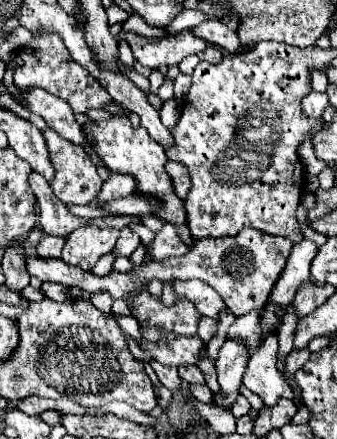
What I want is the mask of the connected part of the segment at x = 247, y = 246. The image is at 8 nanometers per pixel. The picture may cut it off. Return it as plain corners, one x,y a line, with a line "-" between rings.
247,228
245,232
239,232
237,236
231,238
217,238
217,240
199,240
191,252
183,256
171,256
165,260
153,260
145,262
141,266
133,266
129,272
111,272
105,278
93,276
89,272
81,272
81,268
73,268
65,264
61,258
39,258
39,256
27,256
25,254
25,268
31,276
37,276
43,282
59,282
67,288
81,288
89,294
97,292
109,292
113,300
117,298
131,298
137,290
141,290
143,284
151,282
153,278
165,282
165,280
191,280
199,278
211,284
217,294
223,298
223,302
233,310
235,316
243,316
251,310
261,310
267,304
267,296
277,282
277,276
281,276
285,268
285,260
289,258
293,242
279,238
279,236
269,236
265,232
257,232
253,228

